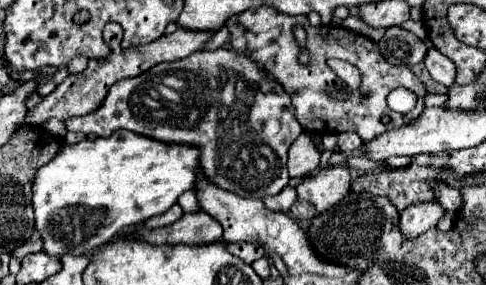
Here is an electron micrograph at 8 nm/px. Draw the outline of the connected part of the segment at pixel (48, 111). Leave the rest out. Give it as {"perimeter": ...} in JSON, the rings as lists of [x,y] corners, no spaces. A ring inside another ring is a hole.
{"perimeter":[[[110,22],[106,24],[103,31],[103,38],[112,48],[112,54],[106,56],[106,58],[100,58],[100,60],[90,60],[86,70],[80,72],[78,76],[68,76],[62,84],[58,84],[58,88],[48,94],[34,110],[30,110],[28,118],[24,120],[24,124],[32,124],[32,126],[42,126],[48,118],[58,118],[58,120],[64,120],[64,118],[72,118],[72,116],[82,116],[82,114],[88,114],[92,110],[96,110],[102,100],[106,98],[108,94],[108,88],[118,82],[118,80],[124,80],[124,78],[132,78],[132,76],[138,76],[146,70],[150,70],[152,66],[160,64],[160,62],[168,62],[168,60],[180,60],[184,56],[190,56],[192,52],[198,52],[204,48],[204,44],[208,42],[208,38],[212,34],[204,34],[200,30],[184,30],[184,28],[178,28],[176,32],[168,34],[168,36],[162,36],[158,38],[156,42],[150,42],[148,46],[134,46],[134,48],[120,48],[121,37],[123,36],[123,29],[120,24],[116,22]]]}

